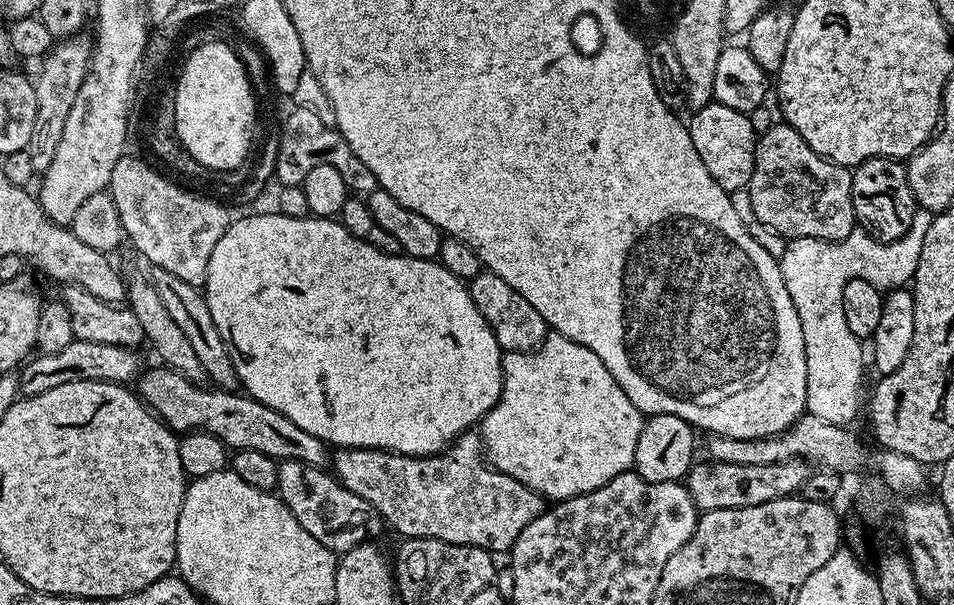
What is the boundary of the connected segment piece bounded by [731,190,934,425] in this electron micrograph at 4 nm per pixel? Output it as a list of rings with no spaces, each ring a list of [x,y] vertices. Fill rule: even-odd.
[[[747,191],[733,192],[731,198],[734,210],[738,210],[738,218],[742,218],[742,226],[746,226],[766,254],[778,258],[786,290],[802,322],[807,356],[807,413],[832,425],[850,424],[859,406],[860,409],[862,406],[860,384],[866,356],[862,354],[863,343],[850,332],[843,317],[842,290],[854,278],[861,278],[881,290],[905,287],[911,283],[921,257],[922,242],[932,225],[934,214],[919,207],[910,230],[893,243],[882,243],[864,229],[855,228],[840,241],[800,238],[786,244],[785,237],[758,222],[758,214],[754,214],[754,206],[750,206]]]

